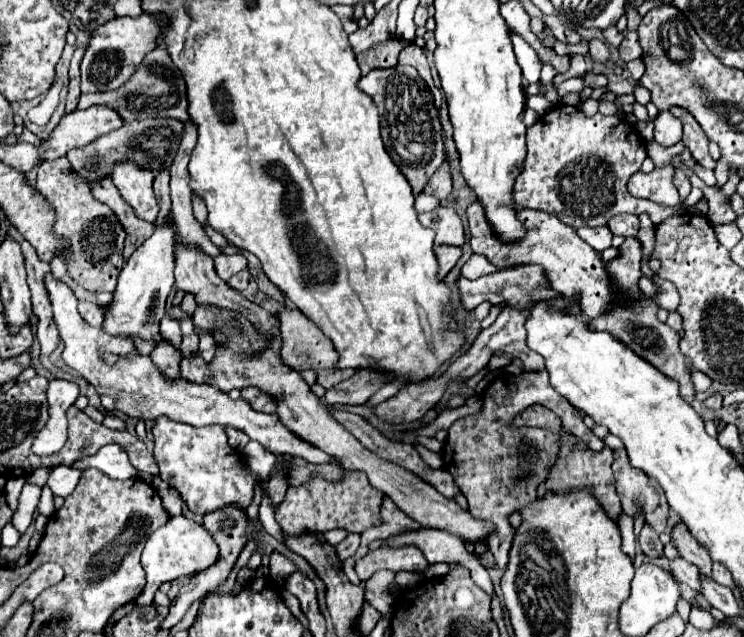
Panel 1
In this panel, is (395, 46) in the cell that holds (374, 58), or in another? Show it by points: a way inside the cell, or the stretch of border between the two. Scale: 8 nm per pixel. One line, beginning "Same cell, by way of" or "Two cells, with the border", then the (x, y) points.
Same cell, by way of (380, 56)

